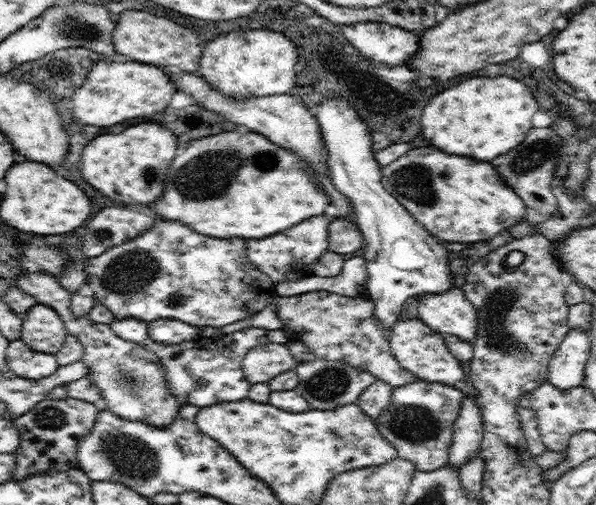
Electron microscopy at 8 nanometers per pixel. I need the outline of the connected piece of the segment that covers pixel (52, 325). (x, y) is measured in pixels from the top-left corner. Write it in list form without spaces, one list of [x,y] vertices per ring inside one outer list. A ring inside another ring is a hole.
[[[38,303],[23,318],[21,329],[23,343],[41,353],[59,352],[68,333],[64,322],[55,310]]]

